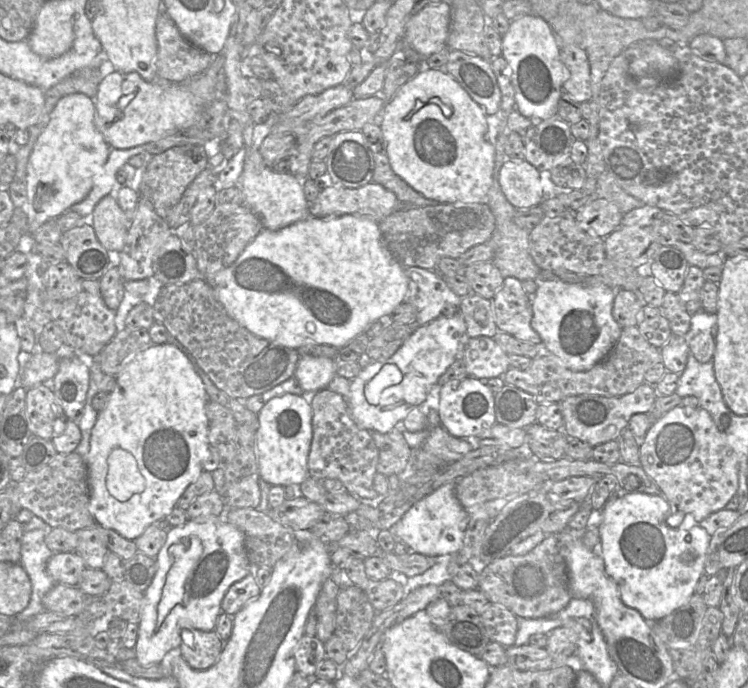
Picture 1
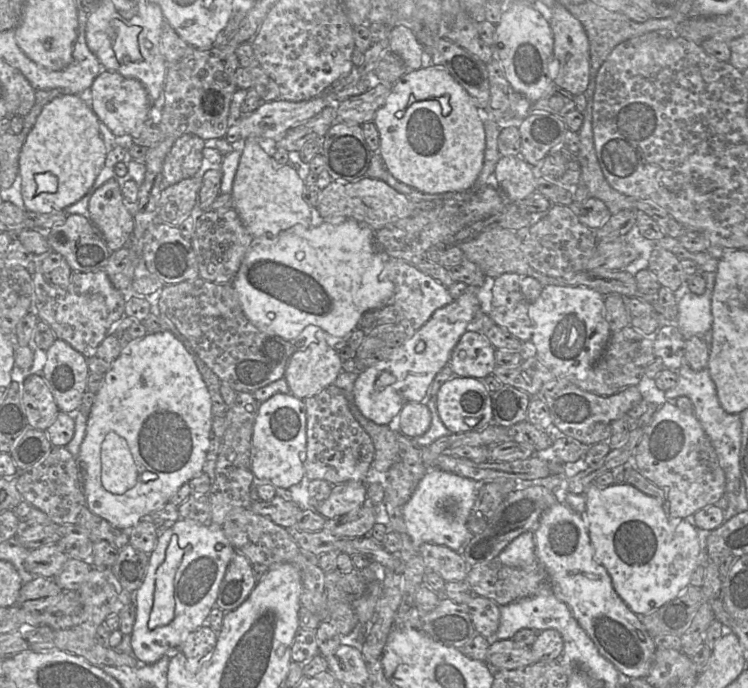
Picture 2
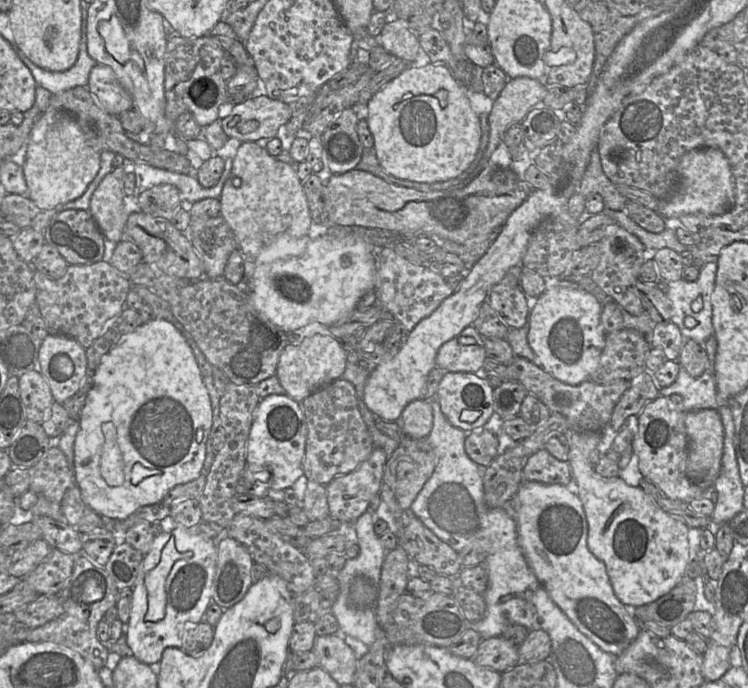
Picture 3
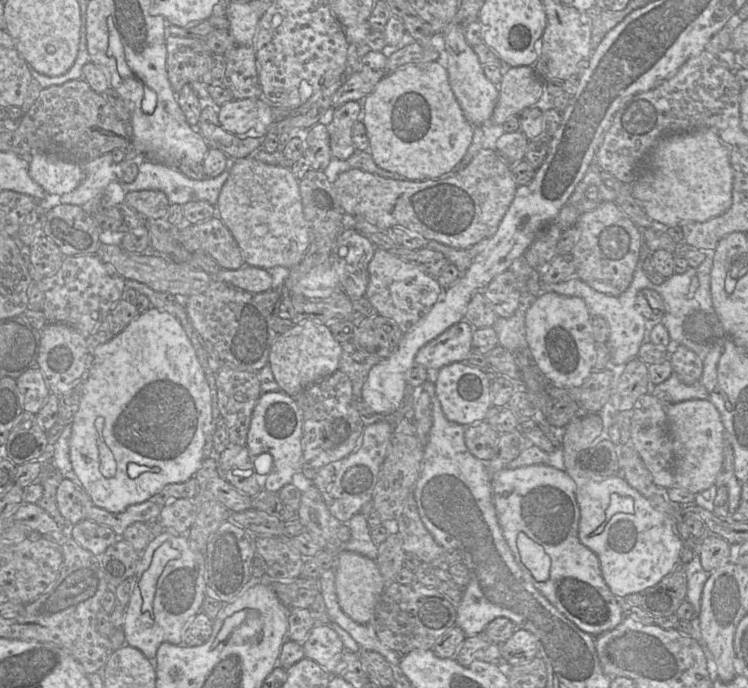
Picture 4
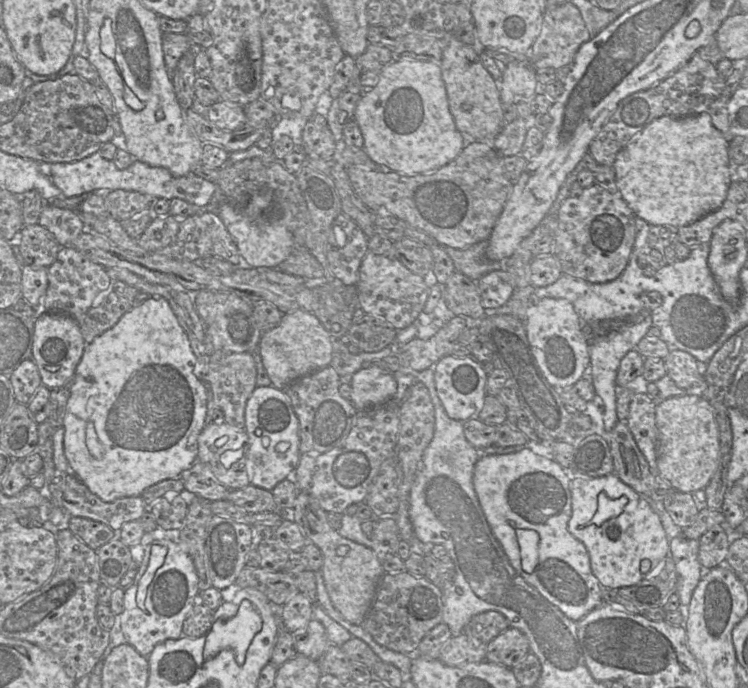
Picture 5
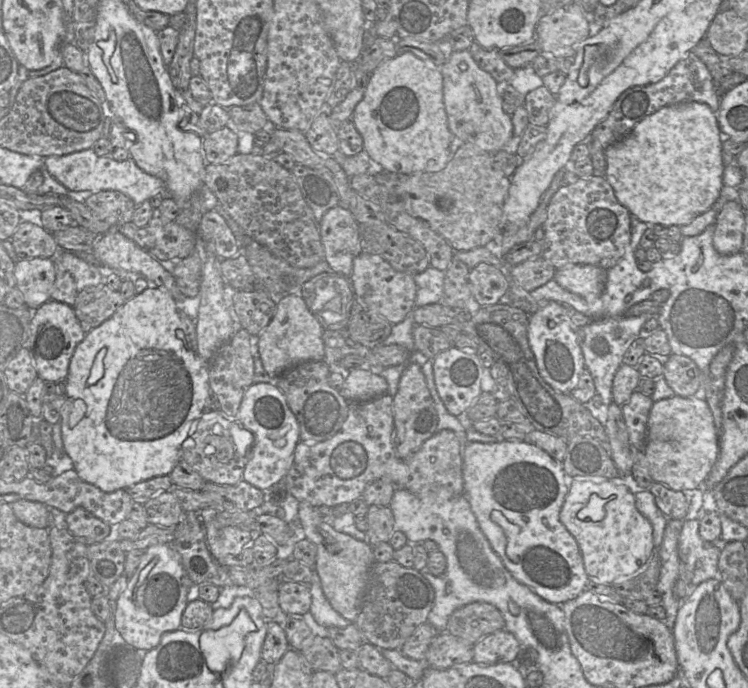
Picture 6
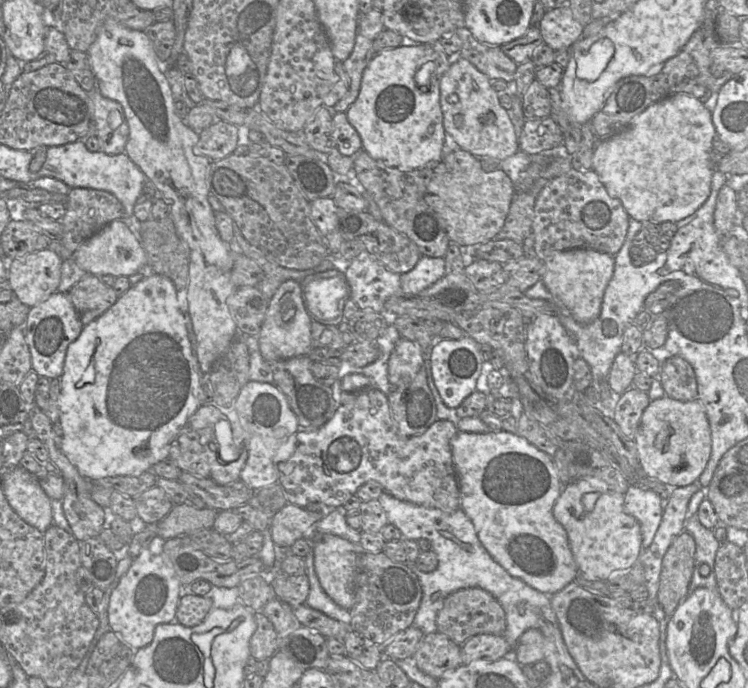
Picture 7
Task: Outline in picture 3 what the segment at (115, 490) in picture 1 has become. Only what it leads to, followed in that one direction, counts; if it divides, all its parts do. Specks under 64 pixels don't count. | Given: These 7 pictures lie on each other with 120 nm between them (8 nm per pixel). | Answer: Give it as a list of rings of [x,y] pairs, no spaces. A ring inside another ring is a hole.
[[[113,423],[102,424],[104,446],[101,457],[100,472],[103,479],[111,487],[121,486],[124,482],[124,461],[117,443],[117,431]]]

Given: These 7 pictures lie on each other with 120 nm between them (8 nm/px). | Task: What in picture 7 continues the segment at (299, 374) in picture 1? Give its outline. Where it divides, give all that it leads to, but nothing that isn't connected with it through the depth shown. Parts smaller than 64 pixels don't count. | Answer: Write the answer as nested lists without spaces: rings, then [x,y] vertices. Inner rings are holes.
[[[294,280],[283,282],[269,301],[264,322],[258,335],[258,344],[263,359],[268,363],[299,356],[307,356],[311,350],[312,319],[304,306],[300,283]]]

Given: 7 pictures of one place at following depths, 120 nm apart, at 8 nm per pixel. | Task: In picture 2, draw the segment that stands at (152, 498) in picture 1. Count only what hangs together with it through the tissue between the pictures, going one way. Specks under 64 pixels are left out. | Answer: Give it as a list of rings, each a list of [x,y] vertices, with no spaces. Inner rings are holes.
[[[162,331],[155,334],[147,333],[142,338],[130,342],[122,350],[118,358],[113,362],[110,369],[104,374],[103,384],[98,392],[95,394],[95,399],[87,420],[85,437],[80,445],[78,464],[80,468],[82,489],[85,496],[87,508],[93,514],[103,518],[113,527],[122,531],[129,531],[134,526],[136,526],[142,519],[147,519],[147,517],[149,517],[151,513],[161,510],[167,503],[171,501],[174,495],[184,484],[186,484],[193,478],[200,477],[200,475],[203,473],[203,466],[208,455],[208,449],[212,437],[212,420],[212,403],[206,384],[200,372],[198,371],[198,368],[193,358],[187,352],[183,344],[178,341],[172,333],[170,333],[169,331]],[[109,432],[115,432],[126,440],[138,472],[136,484],[127,492],[121,495],[112,494],[106,491],[101,482],[101,446],[105,436]]]

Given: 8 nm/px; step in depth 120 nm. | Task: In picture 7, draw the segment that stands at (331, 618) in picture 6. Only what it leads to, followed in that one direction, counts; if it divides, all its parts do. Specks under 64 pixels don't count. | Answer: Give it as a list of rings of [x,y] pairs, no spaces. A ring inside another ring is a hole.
[[[312,544],[311,550],[303,559],[307,566],[306,574],[309,578],[310,584],[309,594],[306,599],[307,606],[326,614],[330,618],[336,619],[346,625],[350,625],[352,620],[350,610],[344,609],[337,605],[325,593],[320,585],[314,568],[314,553],[312,550]]]

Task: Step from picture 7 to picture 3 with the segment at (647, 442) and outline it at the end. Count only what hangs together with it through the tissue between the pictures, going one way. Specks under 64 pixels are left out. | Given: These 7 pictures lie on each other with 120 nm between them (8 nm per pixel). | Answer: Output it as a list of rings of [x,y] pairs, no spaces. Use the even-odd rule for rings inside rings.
[[[717,410],[685,413],[688,437],[687,476],[702,488],[712,488],[722,467],[724,428]]]

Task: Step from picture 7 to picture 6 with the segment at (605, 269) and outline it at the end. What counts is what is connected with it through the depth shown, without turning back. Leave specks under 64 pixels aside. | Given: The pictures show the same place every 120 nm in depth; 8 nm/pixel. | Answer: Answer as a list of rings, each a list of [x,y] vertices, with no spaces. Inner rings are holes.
[[[568,264],[556,270],[554,280],[564,289],[595,301],[603,293],[607,270],[591,264]]]

